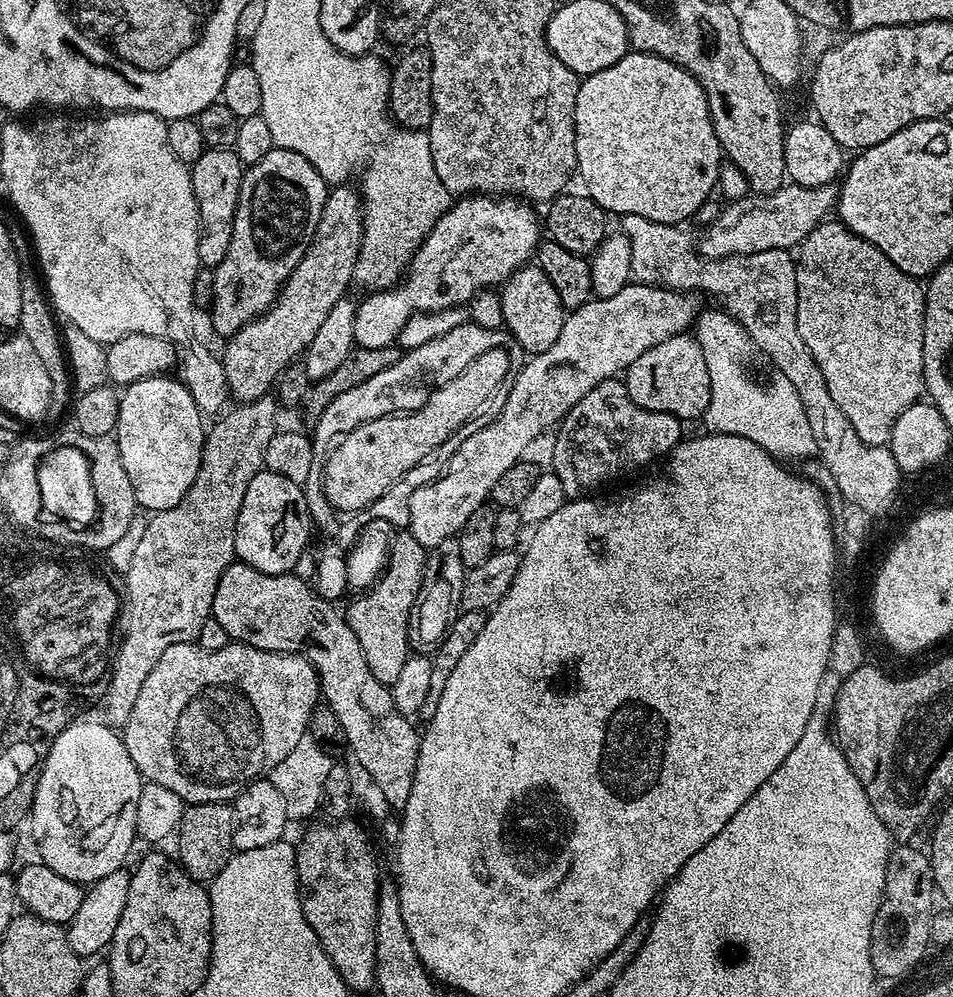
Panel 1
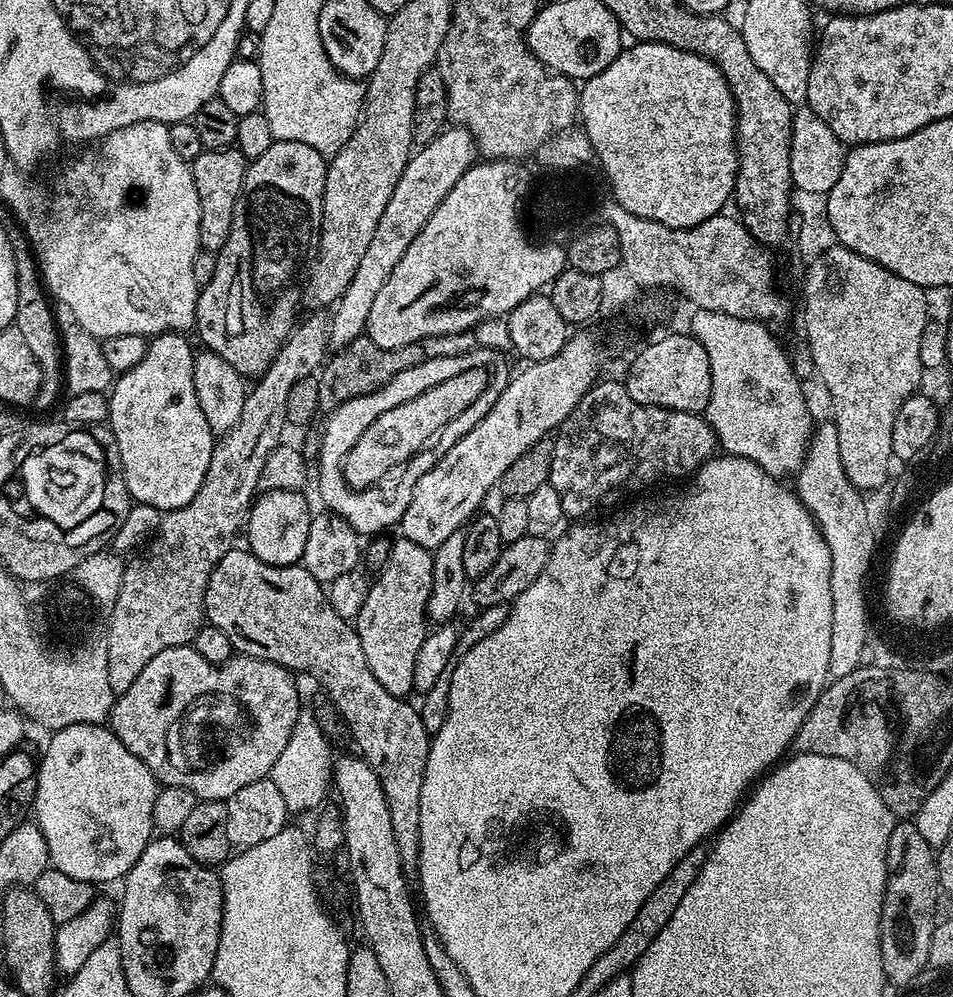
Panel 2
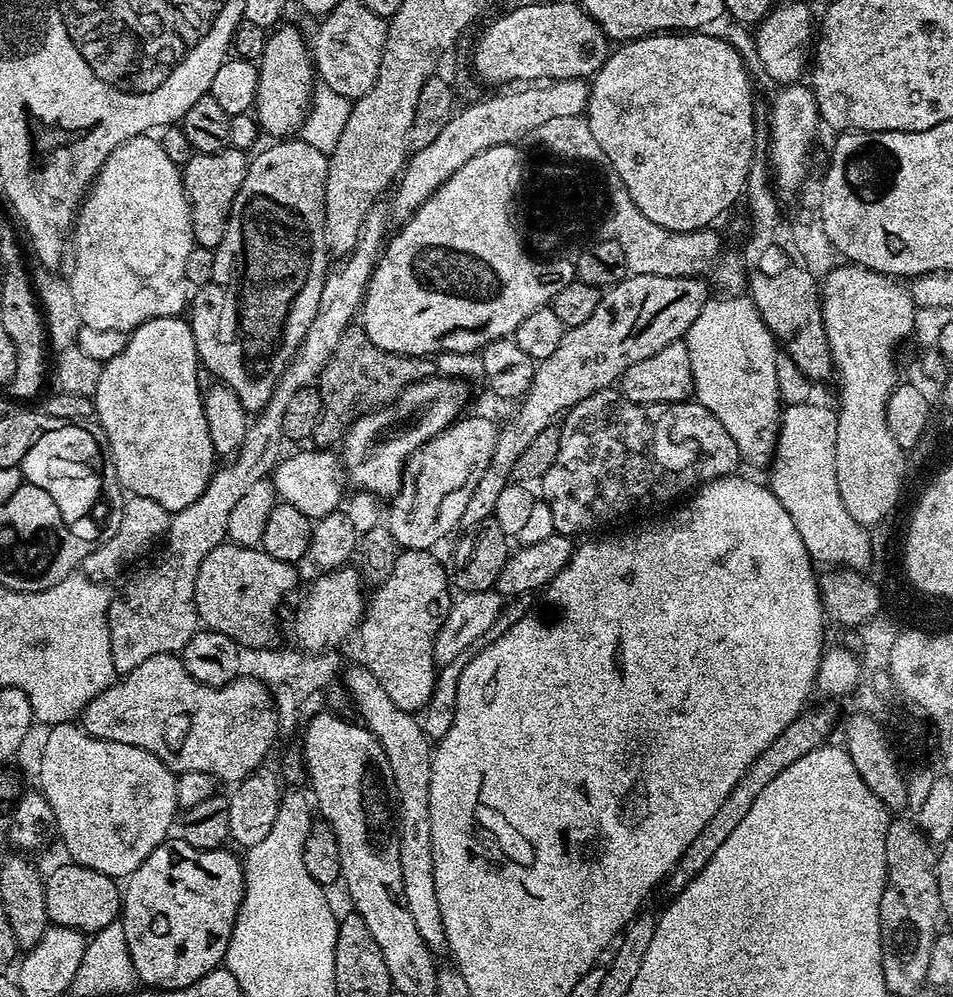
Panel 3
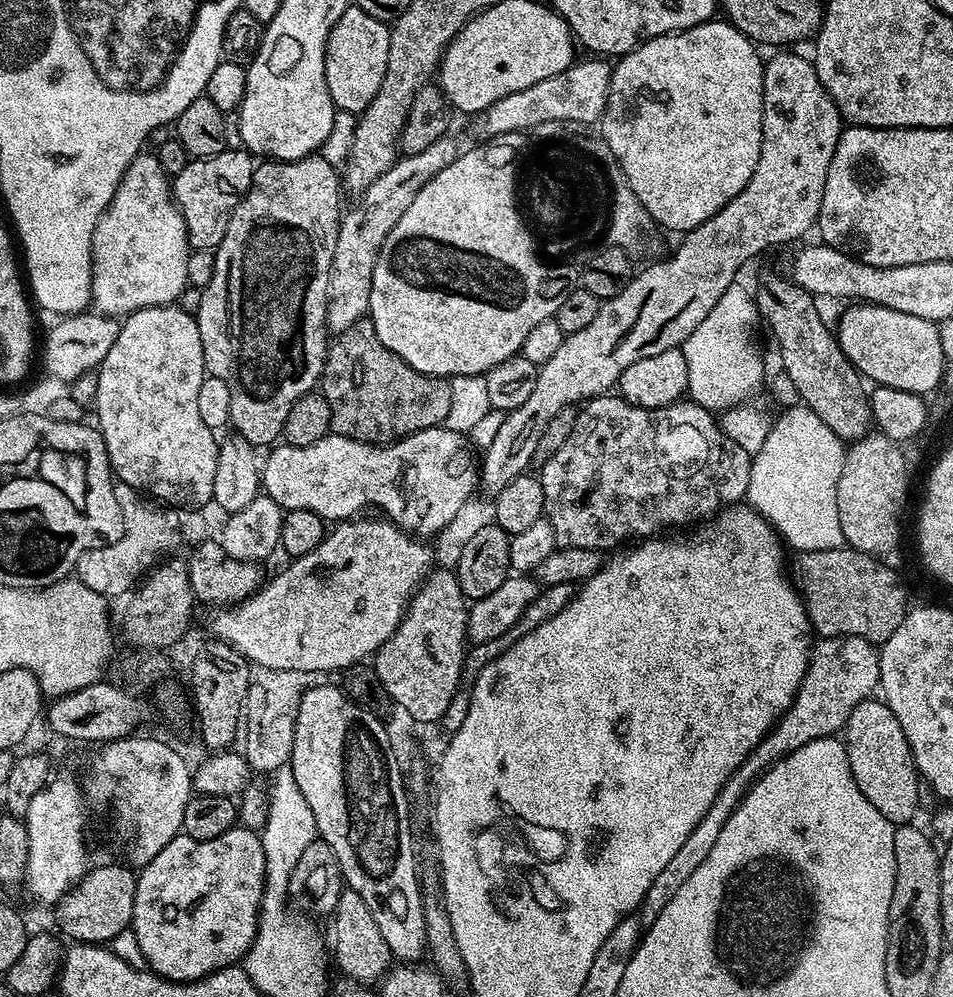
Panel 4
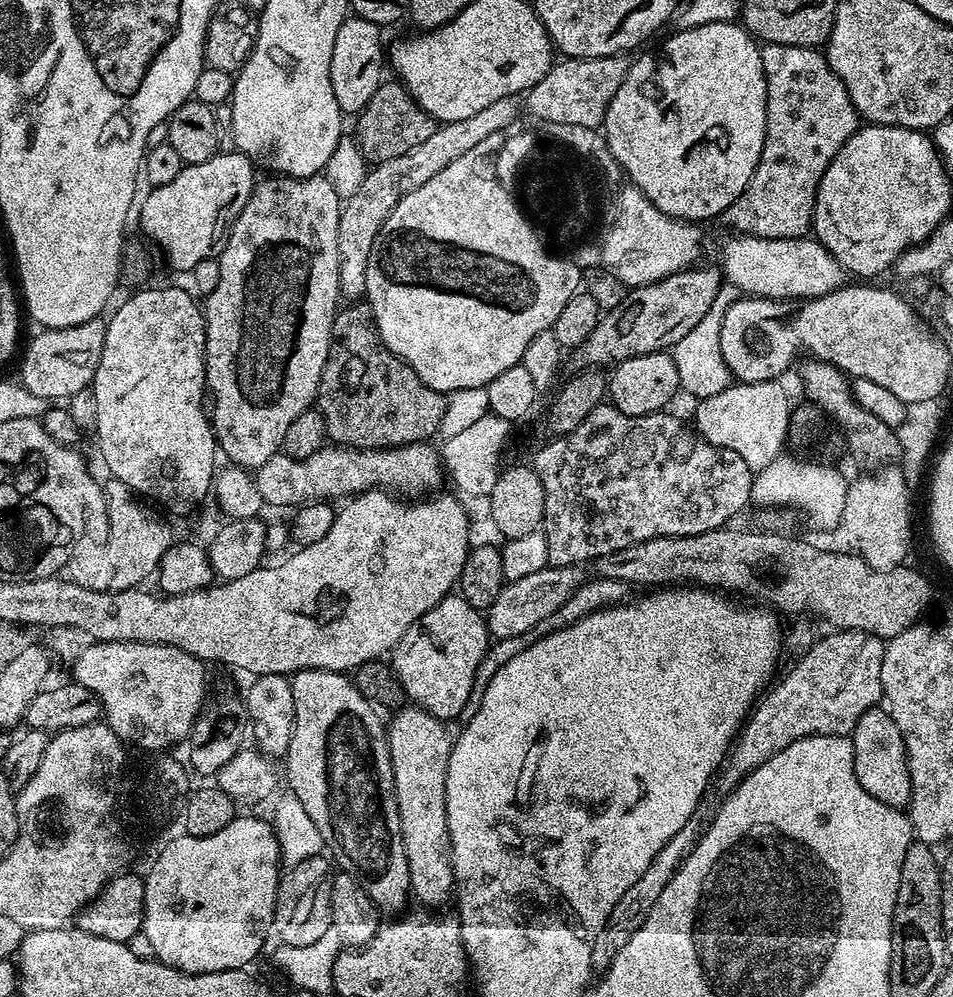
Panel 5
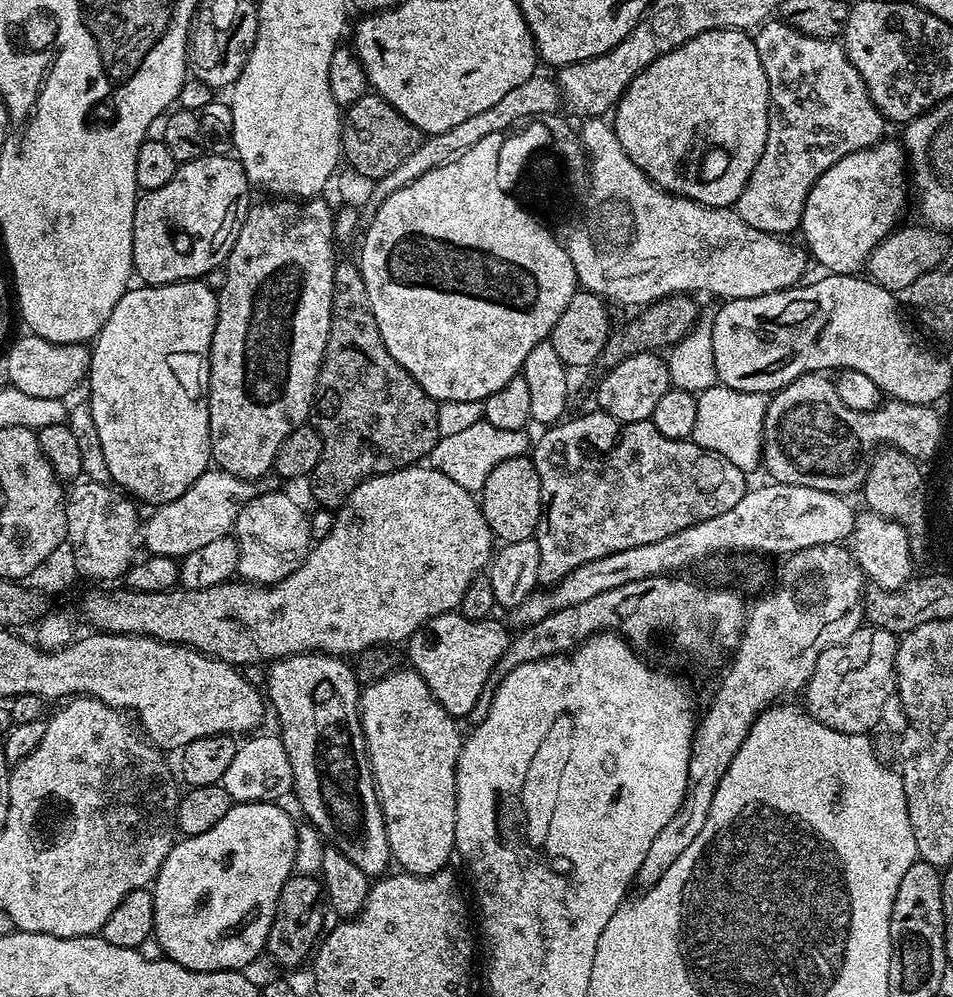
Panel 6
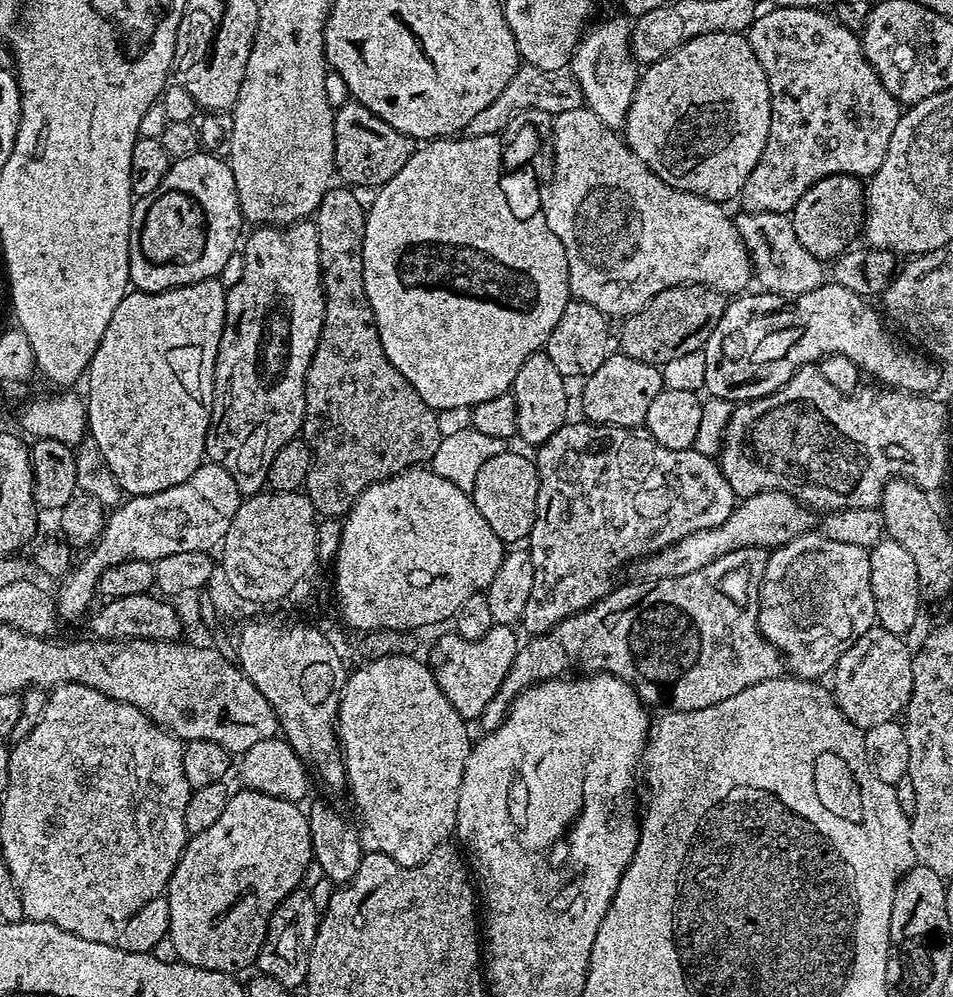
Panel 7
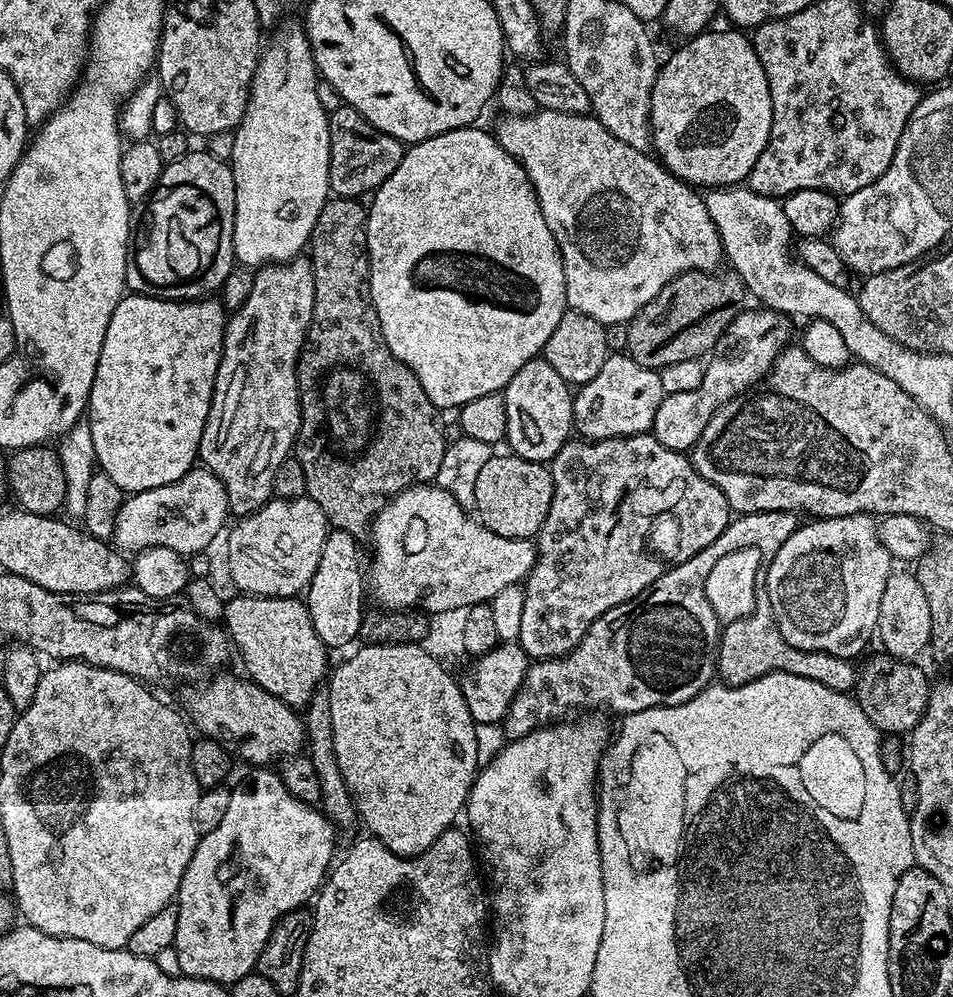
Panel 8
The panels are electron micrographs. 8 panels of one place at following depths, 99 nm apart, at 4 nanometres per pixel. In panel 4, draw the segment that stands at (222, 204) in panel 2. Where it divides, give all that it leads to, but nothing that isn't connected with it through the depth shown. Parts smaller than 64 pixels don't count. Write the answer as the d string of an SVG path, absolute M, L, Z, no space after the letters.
M225 150L213 156L189 159L182 174L171 177L170 187L176 209L182 214L188 231L188 242L193 249L214 250L226 238L226 226L238 202L252 187L254 160L247 151Z

